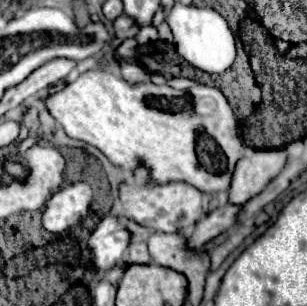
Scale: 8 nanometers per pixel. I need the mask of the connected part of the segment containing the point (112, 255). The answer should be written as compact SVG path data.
M102 218L88 236L88 248L92 254L90 266L98 272L112 270L124 258L128 238L130 234L118 224L116 218Z

